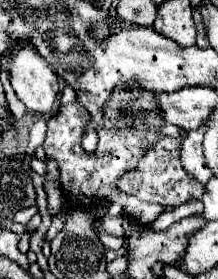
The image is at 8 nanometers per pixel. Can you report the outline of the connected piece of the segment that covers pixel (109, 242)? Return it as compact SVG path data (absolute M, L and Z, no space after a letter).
M99 228L99 238L101 238L101 242L103 242L105 248L111 248L111 250L121 250L121 248L125 248L125 240L115 238L115 236L107 236L107 234L103 232L103 228Z

